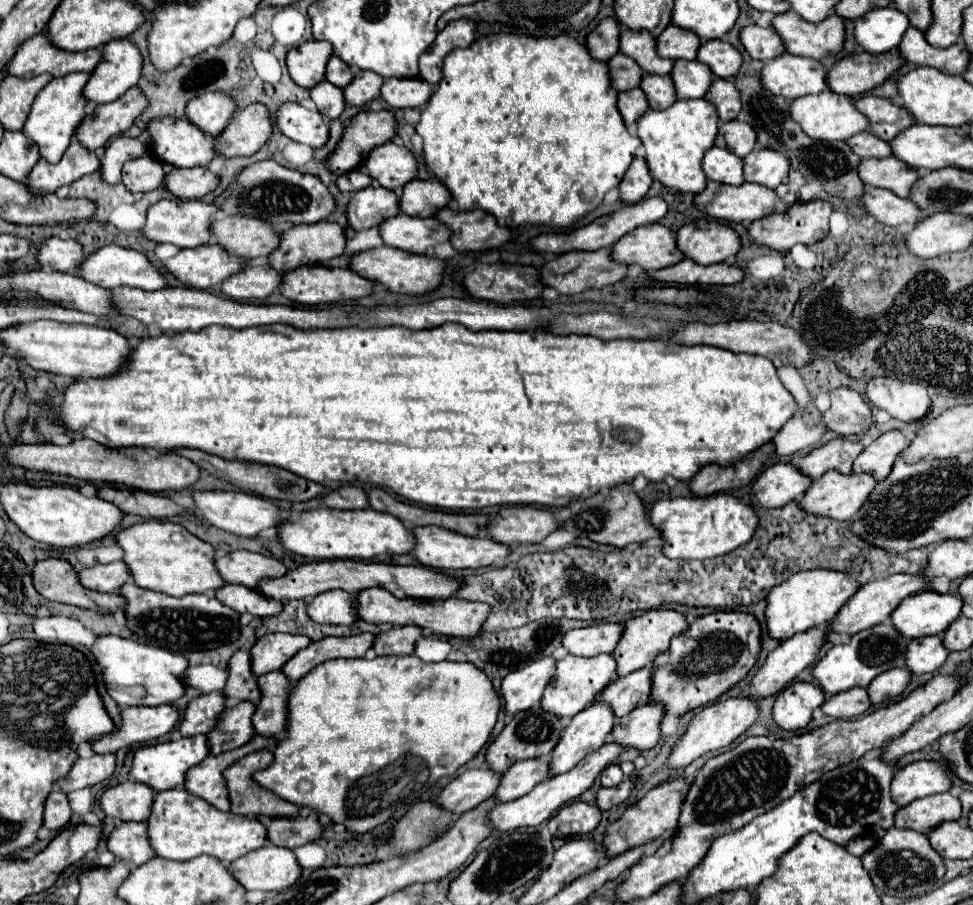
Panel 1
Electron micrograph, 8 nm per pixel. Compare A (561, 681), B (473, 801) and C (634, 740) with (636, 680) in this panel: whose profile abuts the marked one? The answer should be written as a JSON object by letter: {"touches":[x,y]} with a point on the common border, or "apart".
{"A":{"touches":[602,688]},"B":"apart","C":{"touches":[632,709]}}

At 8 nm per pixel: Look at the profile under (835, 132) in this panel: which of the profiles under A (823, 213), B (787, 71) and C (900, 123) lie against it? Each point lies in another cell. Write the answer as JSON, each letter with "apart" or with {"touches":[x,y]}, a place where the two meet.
{"A":"apart","B":{"touches":[808,94]},"C":{"touches":[862,113]}}

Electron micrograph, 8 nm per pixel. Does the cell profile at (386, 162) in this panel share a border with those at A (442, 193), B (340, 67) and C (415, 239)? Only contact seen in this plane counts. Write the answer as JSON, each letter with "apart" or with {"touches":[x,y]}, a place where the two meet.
{"A":{"touches":[406,183]},"B":"apart","C":"apart"}

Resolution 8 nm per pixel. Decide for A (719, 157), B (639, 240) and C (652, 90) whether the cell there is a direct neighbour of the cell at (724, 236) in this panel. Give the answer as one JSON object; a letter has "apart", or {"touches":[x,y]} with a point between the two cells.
{"A":"apart","B":{"touches":[678,246]},"C":"apart"}

